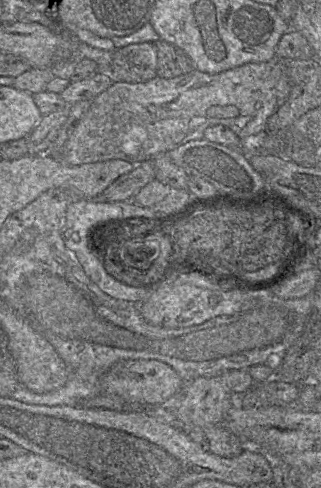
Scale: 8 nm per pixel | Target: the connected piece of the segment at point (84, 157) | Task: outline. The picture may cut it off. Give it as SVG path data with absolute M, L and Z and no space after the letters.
M277 55L266 62L251 62L217 73L193 70L174 78L155 78L144 83L117 81L91 101L87 113L80 120L64 145L61 160L69 165L82 165L121 159L133 164L151 160L159 154L204 138L204 131L213 125L224 125L242 140L249 136L260 139L266 131L268 118L286 101L290 84Z

